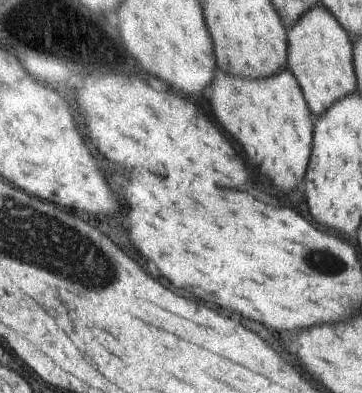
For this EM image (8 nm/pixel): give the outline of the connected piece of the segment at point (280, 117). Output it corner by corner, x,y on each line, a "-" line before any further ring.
290,70
280,71
278,75
266,79
244,79
241,77
216,77
212,83
212,97
216,121
232,133
250,157
250,161
270,177
278,189
290,193
306,175
312,139
314,139
314,117
309,101
297,76

